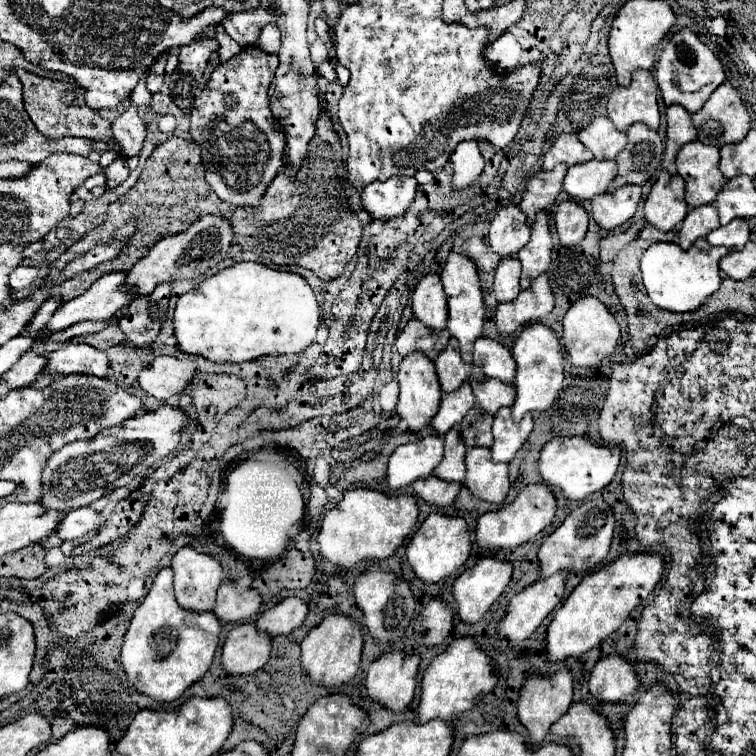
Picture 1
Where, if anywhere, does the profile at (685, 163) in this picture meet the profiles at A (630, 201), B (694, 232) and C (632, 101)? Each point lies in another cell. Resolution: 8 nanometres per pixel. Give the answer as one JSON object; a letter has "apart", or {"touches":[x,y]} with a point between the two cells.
{"A":"apart","B":{"touches":[701,205]},"C":"apart"}

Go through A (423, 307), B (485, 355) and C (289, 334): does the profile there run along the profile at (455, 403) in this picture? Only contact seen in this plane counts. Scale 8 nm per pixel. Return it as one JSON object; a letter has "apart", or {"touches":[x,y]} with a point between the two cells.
{"A":"apart","B":"apart","C":"apart"}

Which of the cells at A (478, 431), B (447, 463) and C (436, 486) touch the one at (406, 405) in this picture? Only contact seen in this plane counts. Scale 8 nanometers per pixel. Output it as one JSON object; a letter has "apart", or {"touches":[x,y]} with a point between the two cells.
{"A":"apart","B":"apart","C":"apart"}

